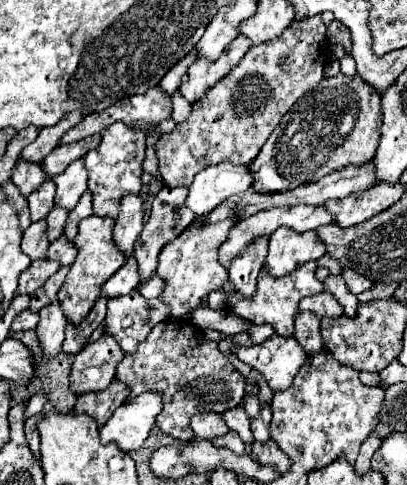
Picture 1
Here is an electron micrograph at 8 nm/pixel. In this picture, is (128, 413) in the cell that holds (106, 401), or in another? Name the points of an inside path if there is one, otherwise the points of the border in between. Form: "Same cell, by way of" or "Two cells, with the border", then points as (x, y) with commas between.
Two cells, with the border (100, 429), (109, 421), (109, 418), (113, 415), (113, 412), (115, 412), (115, 410), (119, 406), (122, 406), (125, 403)

